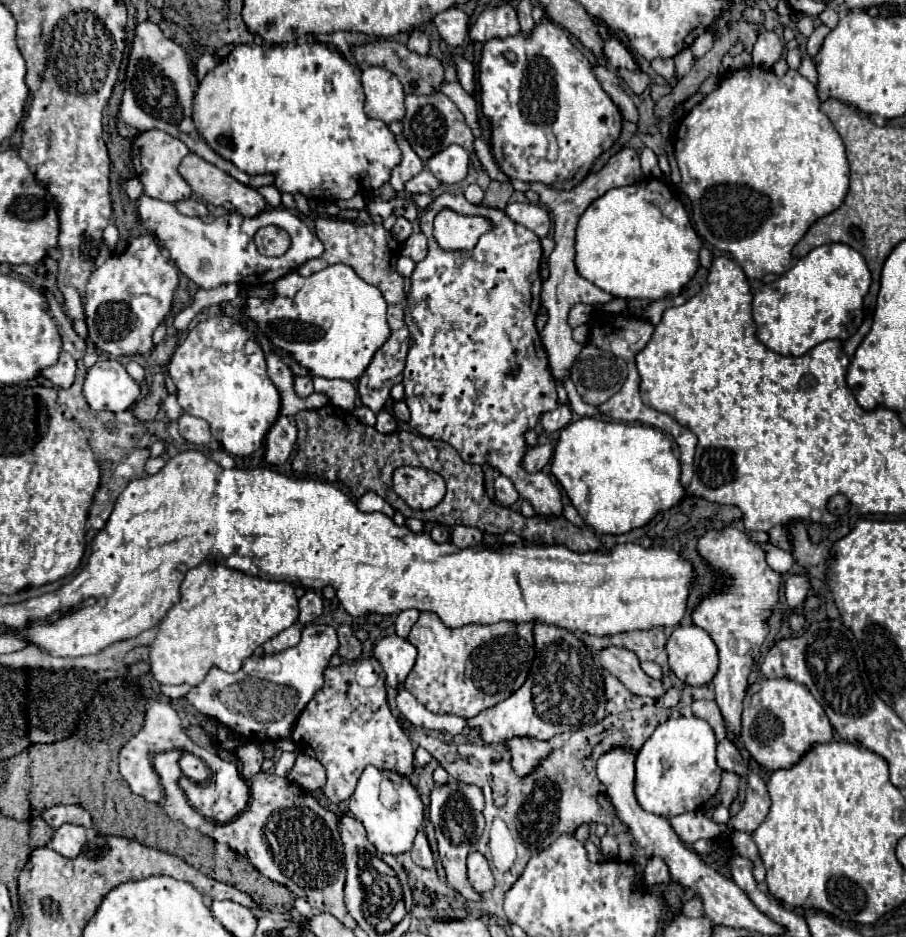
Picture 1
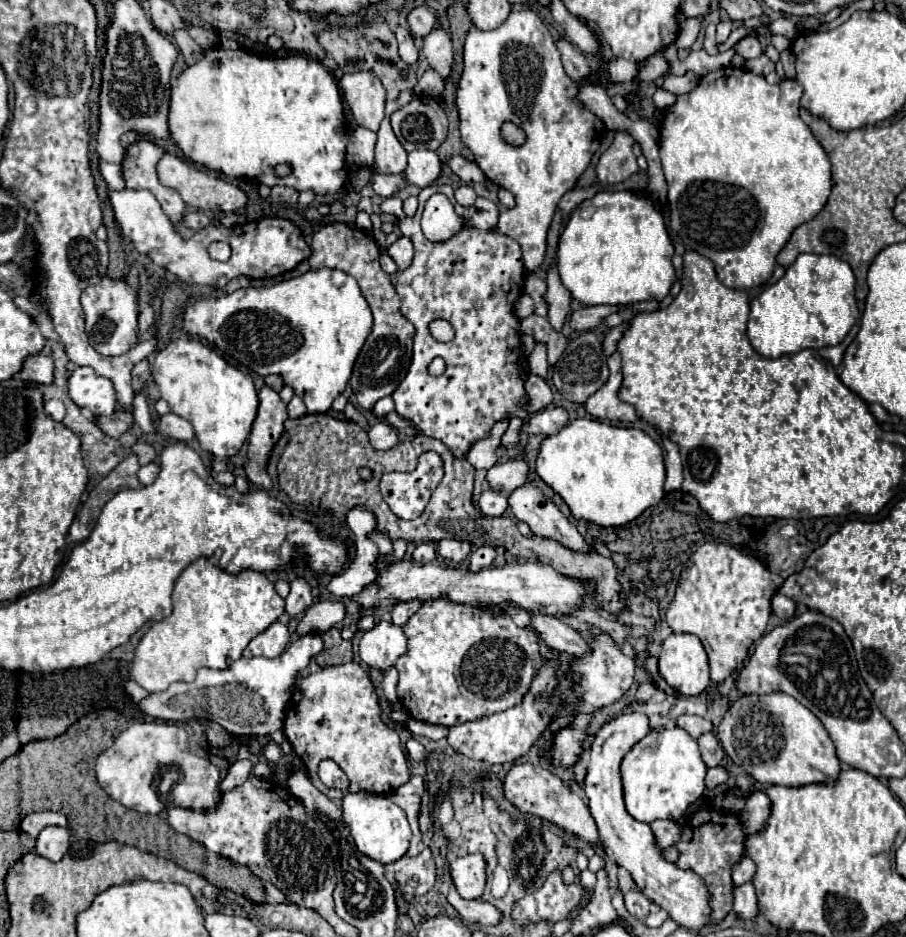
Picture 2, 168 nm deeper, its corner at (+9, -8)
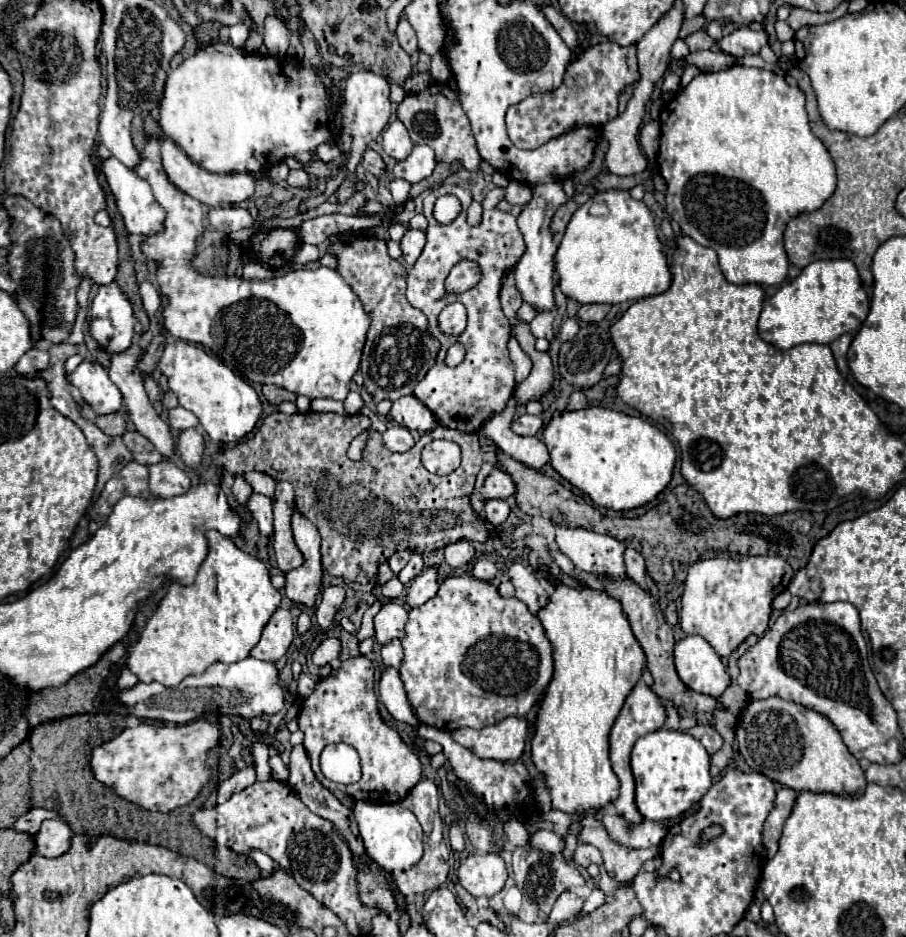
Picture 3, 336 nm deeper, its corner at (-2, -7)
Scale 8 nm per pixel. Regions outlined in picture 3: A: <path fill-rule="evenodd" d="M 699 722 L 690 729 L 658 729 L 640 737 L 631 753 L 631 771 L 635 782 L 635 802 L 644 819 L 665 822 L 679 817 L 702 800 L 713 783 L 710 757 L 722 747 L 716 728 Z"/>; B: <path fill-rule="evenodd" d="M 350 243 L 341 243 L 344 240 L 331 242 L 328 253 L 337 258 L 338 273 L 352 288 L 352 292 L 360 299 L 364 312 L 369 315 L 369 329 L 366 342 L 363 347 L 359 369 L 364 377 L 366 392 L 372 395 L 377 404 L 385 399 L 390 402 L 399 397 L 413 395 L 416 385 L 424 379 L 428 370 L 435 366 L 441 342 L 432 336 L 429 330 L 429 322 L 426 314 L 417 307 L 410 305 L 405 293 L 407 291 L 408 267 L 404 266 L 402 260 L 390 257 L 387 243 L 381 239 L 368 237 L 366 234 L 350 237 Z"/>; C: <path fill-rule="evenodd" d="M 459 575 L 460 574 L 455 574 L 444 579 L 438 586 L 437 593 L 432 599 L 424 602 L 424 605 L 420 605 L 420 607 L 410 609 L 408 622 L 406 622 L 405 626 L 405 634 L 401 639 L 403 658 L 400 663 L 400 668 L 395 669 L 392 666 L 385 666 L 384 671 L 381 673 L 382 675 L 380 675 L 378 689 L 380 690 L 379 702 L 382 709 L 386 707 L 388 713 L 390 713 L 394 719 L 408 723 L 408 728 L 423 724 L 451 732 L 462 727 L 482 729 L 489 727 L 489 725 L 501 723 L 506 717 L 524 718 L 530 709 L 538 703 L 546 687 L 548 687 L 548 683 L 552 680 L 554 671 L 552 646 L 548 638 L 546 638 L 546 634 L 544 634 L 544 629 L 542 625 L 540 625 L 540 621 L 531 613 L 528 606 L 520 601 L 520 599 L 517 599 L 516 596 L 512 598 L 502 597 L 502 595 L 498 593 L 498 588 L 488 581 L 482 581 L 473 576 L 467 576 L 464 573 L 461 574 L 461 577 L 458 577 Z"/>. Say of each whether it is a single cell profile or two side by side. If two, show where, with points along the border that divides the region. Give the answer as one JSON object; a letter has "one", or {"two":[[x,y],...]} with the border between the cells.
{"A":{"two":[[683,731],[688,732],[697,739],[710,756]]},"B":"one","C":{"two":[[398,669],[397,672],[404,688],[404,694],[418,724]]}}

